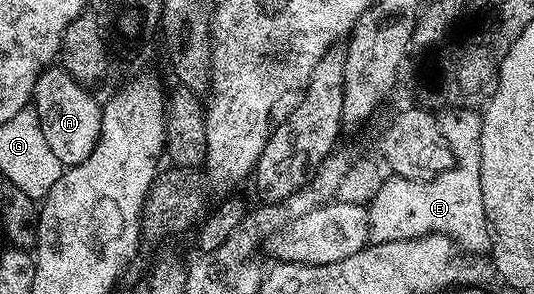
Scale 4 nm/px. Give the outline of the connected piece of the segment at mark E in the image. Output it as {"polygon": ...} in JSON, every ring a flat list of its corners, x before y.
{"polygon":[[452,107,440,114,441,130,449,141,453,152,453,165,430,181,412,181,406,177,389,175,382,180,379,195,369,202,369,236,374,242,406,241,416,237,425,237,429,233,441,233,457,242,458,246,469,255,485,255,492,250,489,238,487,215,483,211,483,187,479,179,479,143,481,142,481,117,472,109,455,109]]}

